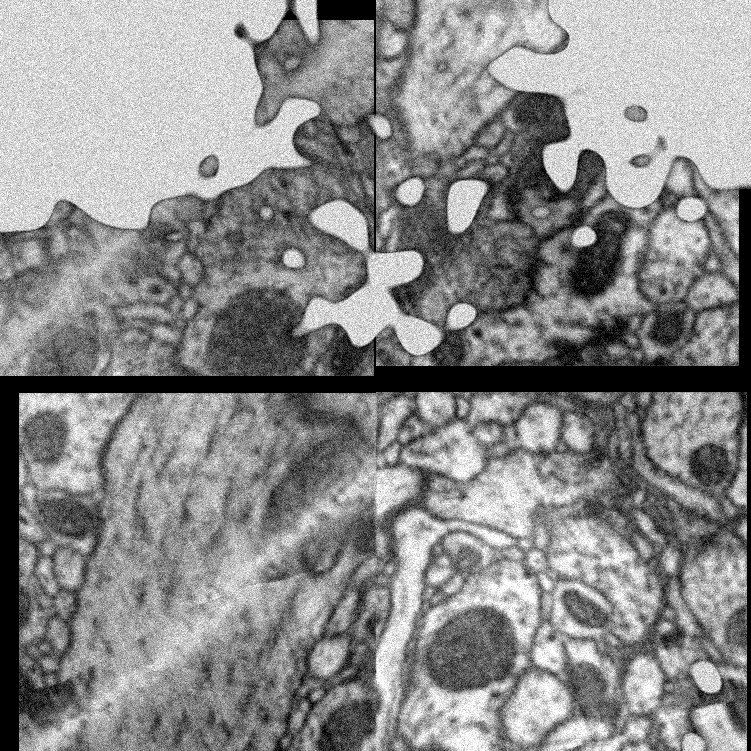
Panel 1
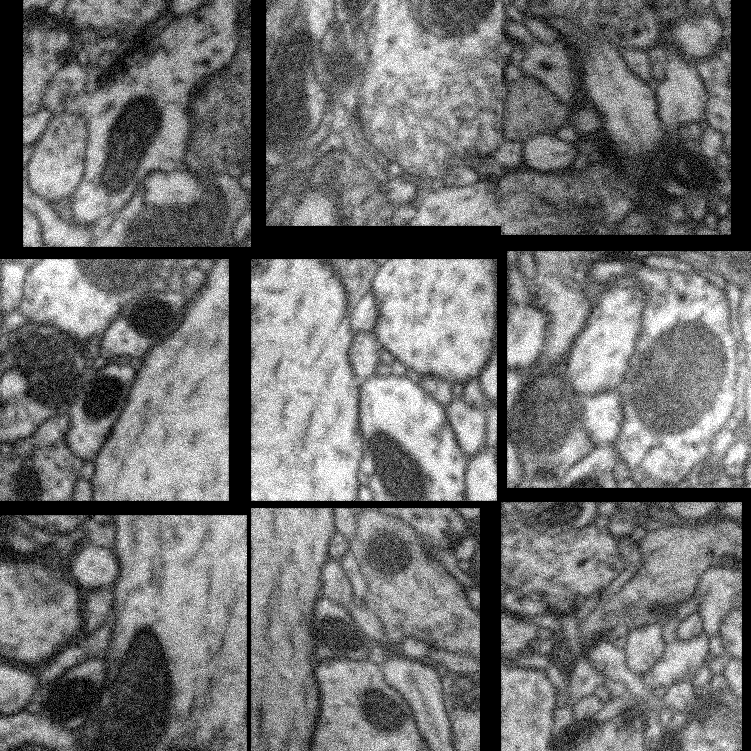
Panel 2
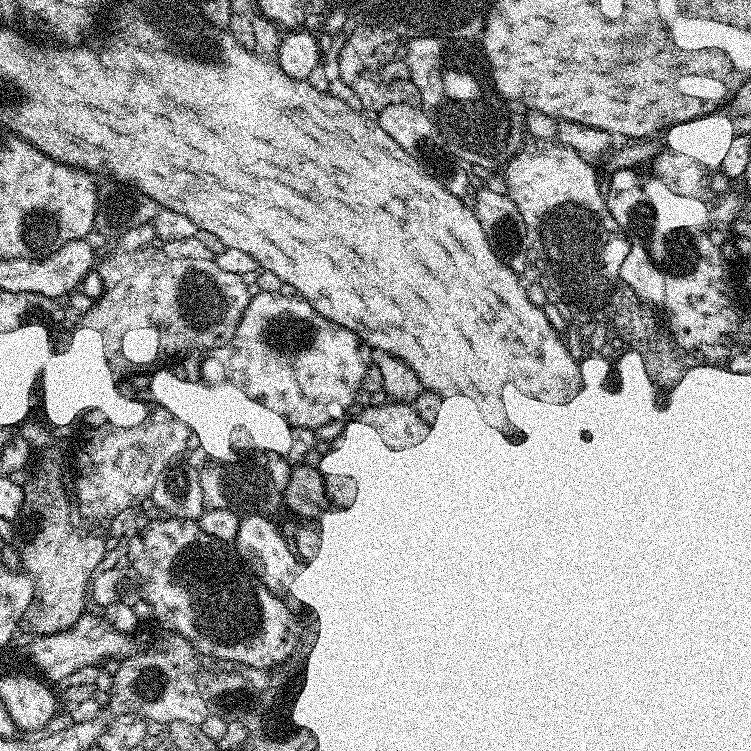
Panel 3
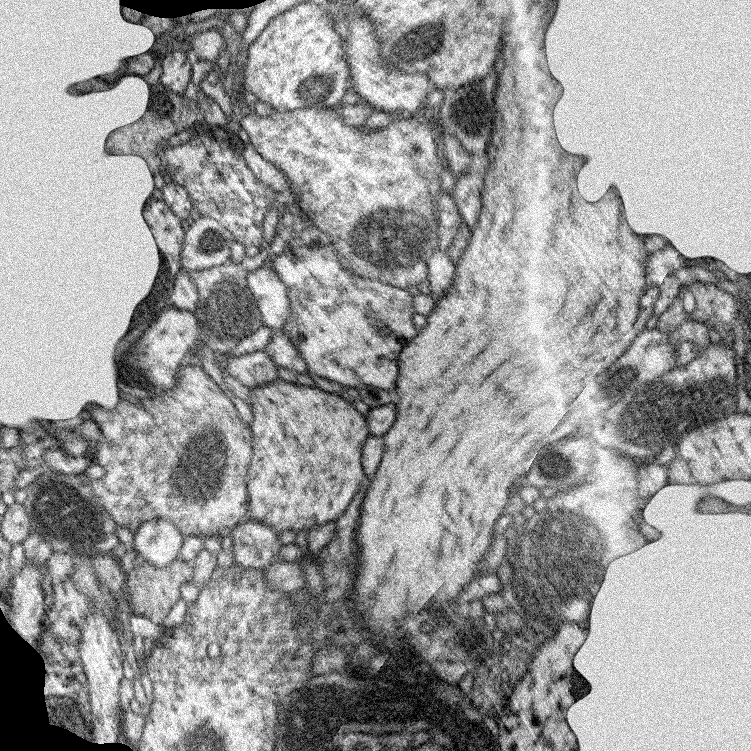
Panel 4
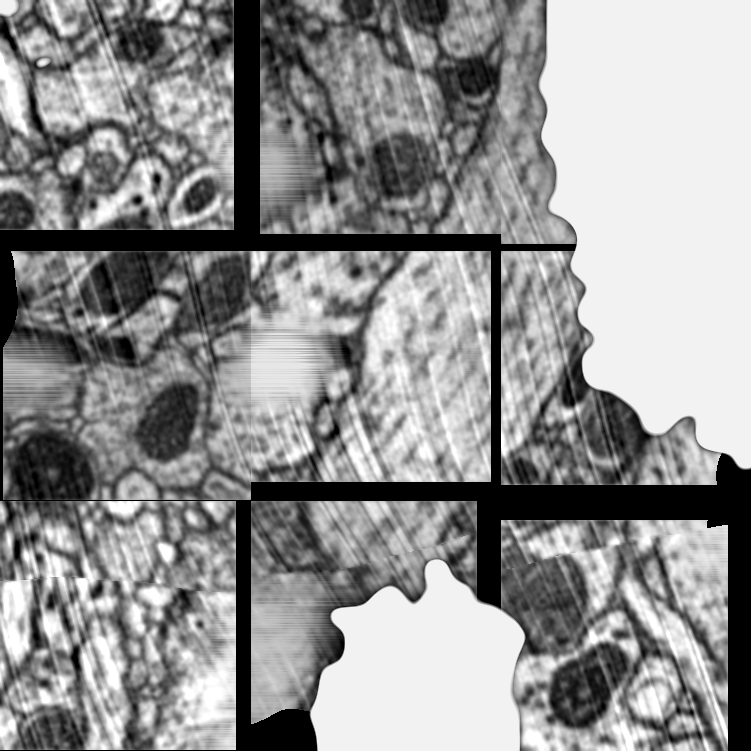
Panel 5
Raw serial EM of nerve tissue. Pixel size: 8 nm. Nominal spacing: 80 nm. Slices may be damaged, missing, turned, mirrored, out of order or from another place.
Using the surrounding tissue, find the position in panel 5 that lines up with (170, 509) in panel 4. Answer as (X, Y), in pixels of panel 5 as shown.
(142, 458)

